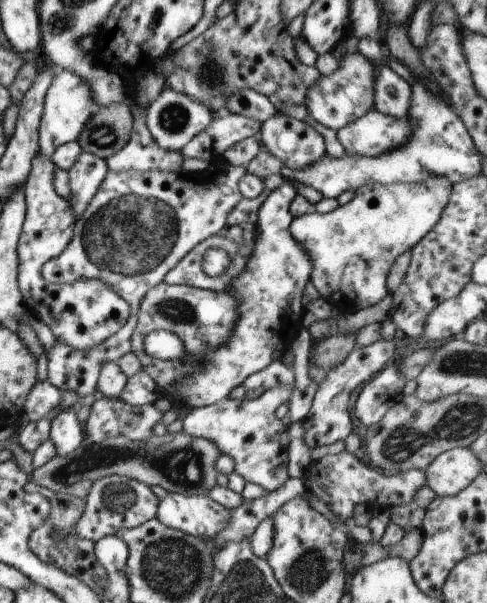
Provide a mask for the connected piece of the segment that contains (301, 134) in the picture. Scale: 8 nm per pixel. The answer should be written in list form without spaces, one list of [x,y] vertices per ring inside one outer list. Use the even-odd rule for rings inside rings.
[[[280,113],[261,123],[257,135],[261,146],[277,160],[281,160],[284,171],[295,172],[295,170],[309,168],[311,164],[317,164],[317,160],[321,160],[326,155],[323,138],[311,126]]]

